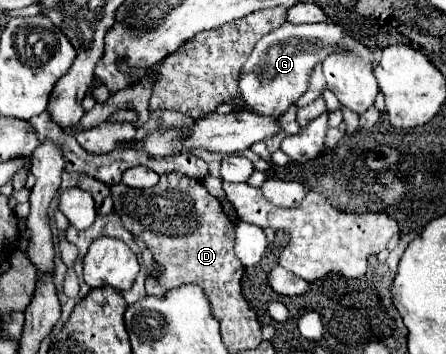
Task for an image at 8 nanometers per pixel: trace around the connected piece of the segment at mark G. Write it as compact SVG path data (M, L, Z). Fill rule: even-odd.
M282 24L274 32L266 34L262 40L258 40L254 52L246 60L242 72L240 72L240 98L246 102L248 110L254 110L258 114L282 114L292 106L306 90L308 80L314 68L326 60L334 50L338 50L338 44L342 38L350 36L350 32L340 24Z

